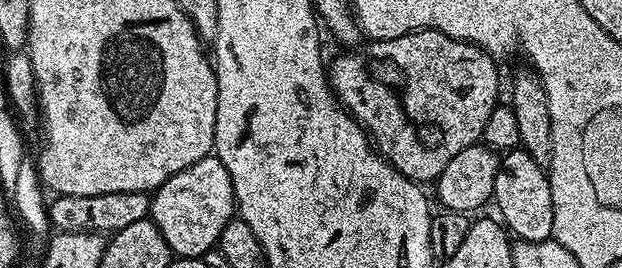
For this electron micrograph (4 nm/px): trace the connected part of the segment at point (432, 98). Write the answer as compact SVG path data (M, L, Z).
M412 30L410 34L373 40L368 45L356 52L341 52L345 54L328 67L329 85L337 101L364 126L373 145L400 174L418 184L432 183L463 148L482 141L487 116L499 105L498 63L473 42L452 38L442 30Z

